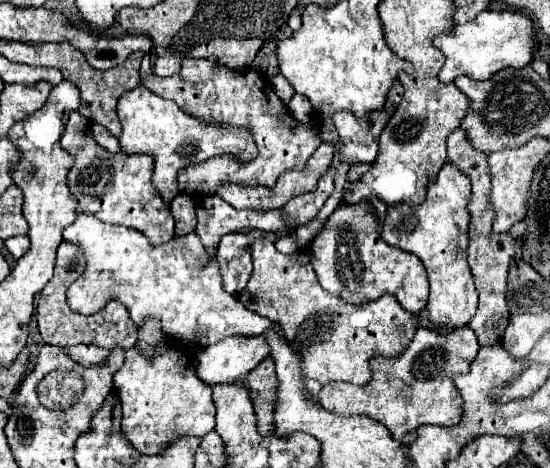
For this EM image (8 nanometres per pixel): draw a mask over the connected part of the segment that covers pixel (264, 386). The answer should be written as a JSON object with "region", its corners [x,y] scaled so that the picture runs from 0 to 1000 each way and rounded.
{"region":[[[493,763],[475,771],[449,806],[445,818],[453,823],[456,853],[464,865],[464,887],[471,900],[471,925],[478,934],[489,934],[500,925],[500,904],[496,904],[496,882],[500,882],[500,861],[504,861],[504,797],[500,797],[500,776]]]}

